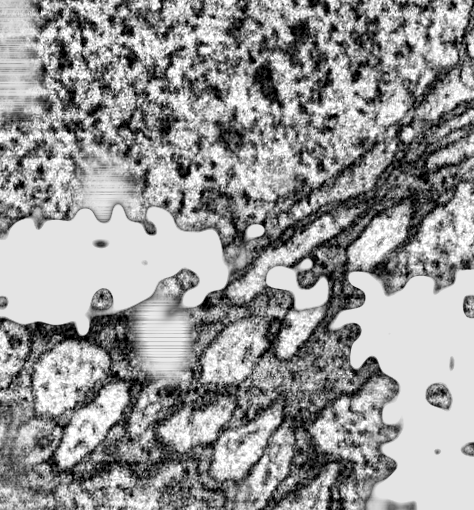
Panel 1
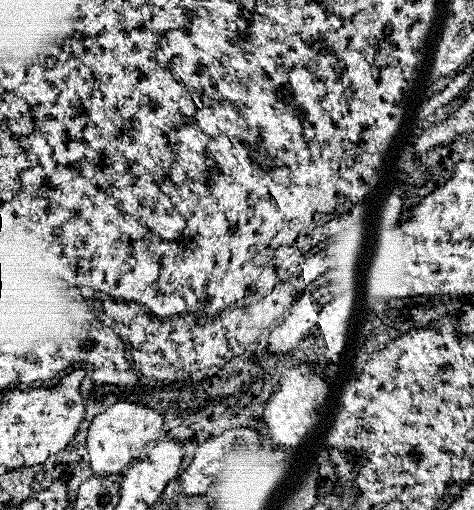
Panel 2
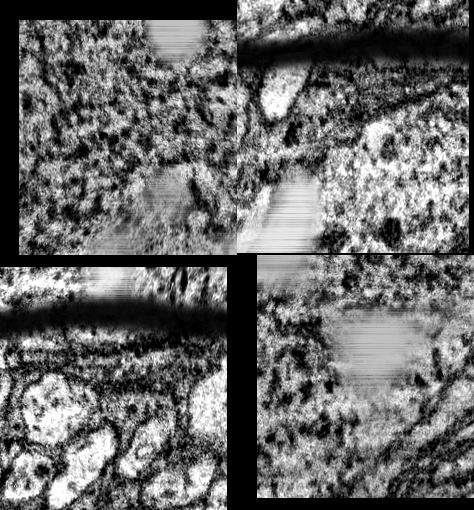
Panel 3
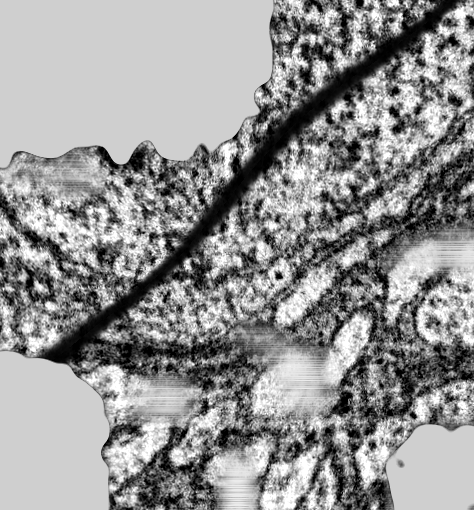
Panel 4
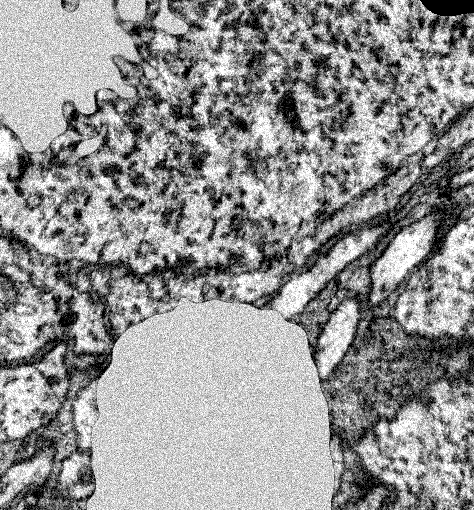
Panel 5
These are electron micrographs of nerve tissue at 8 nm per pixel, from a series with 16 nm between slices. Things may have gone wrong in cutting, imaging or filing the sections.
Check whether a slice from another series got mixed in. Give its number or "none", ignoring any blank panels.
none

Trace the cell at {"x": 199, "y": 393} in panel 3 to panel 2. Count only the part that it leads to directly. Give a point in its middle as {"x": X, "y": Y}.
{"x": 301, "y": 413}

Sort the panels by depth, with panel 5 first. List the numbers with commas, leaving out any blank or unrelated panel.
5, 1, 2, 4, 3

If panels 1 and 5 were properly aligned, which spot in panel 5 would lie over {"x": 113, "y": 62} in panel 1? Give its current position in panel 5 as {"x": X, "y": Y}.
{"x": 140, "y": 104}

